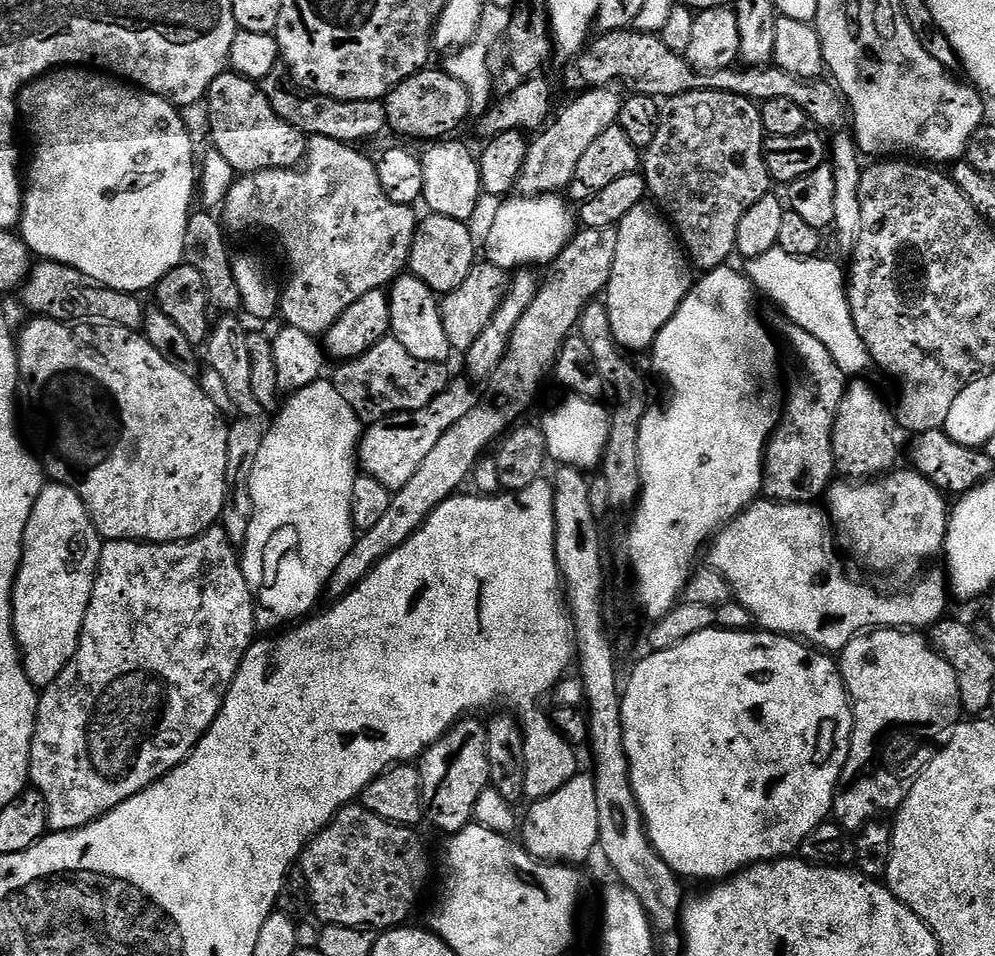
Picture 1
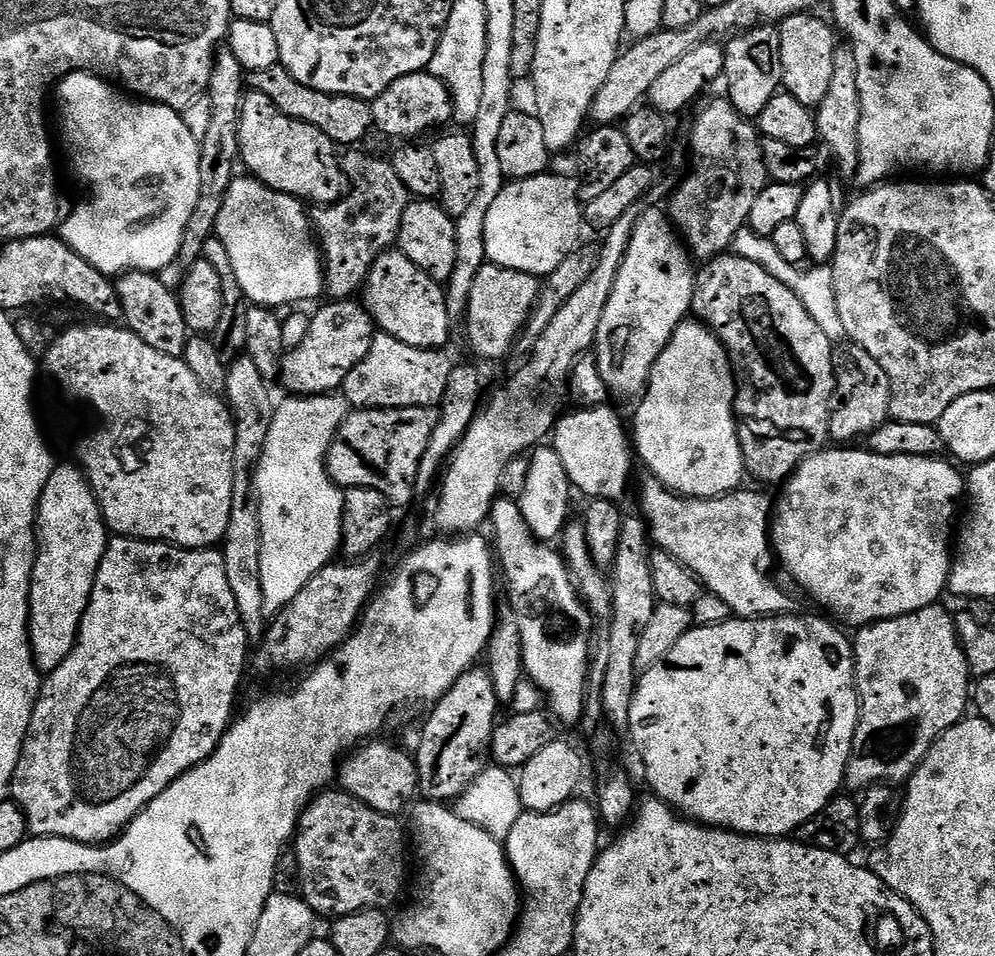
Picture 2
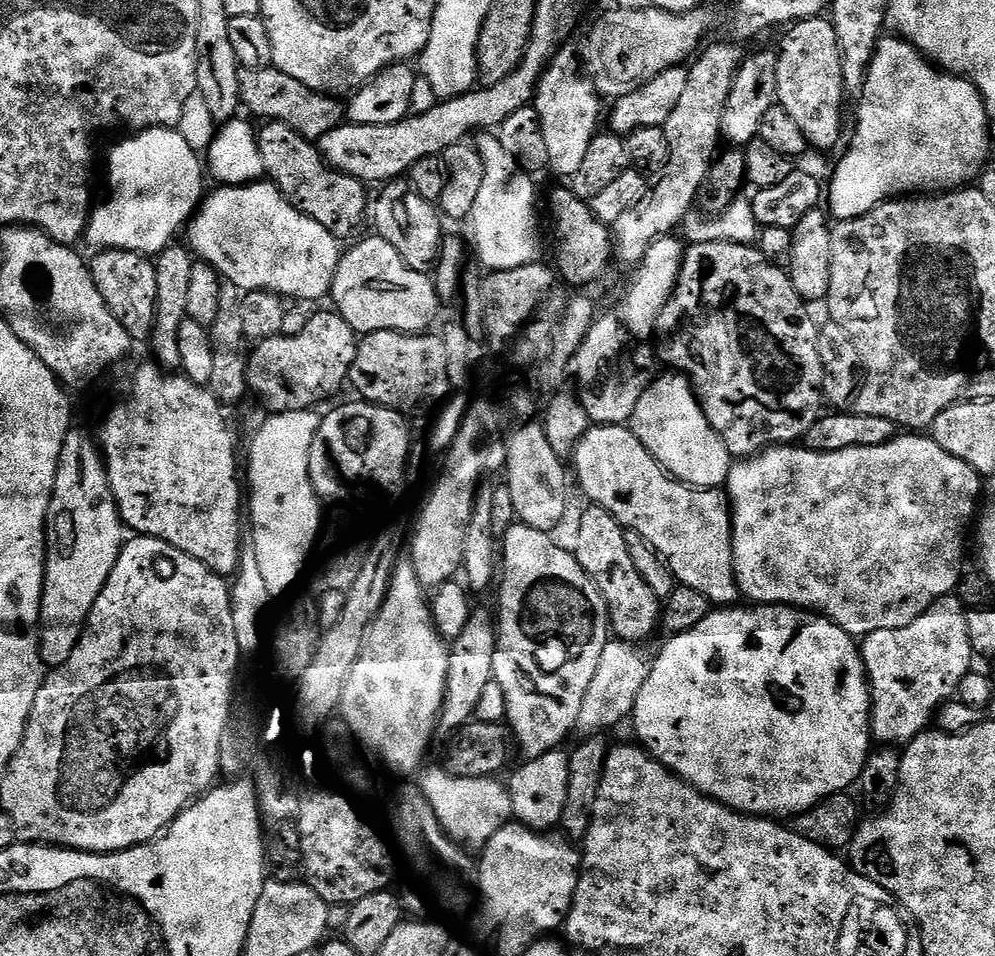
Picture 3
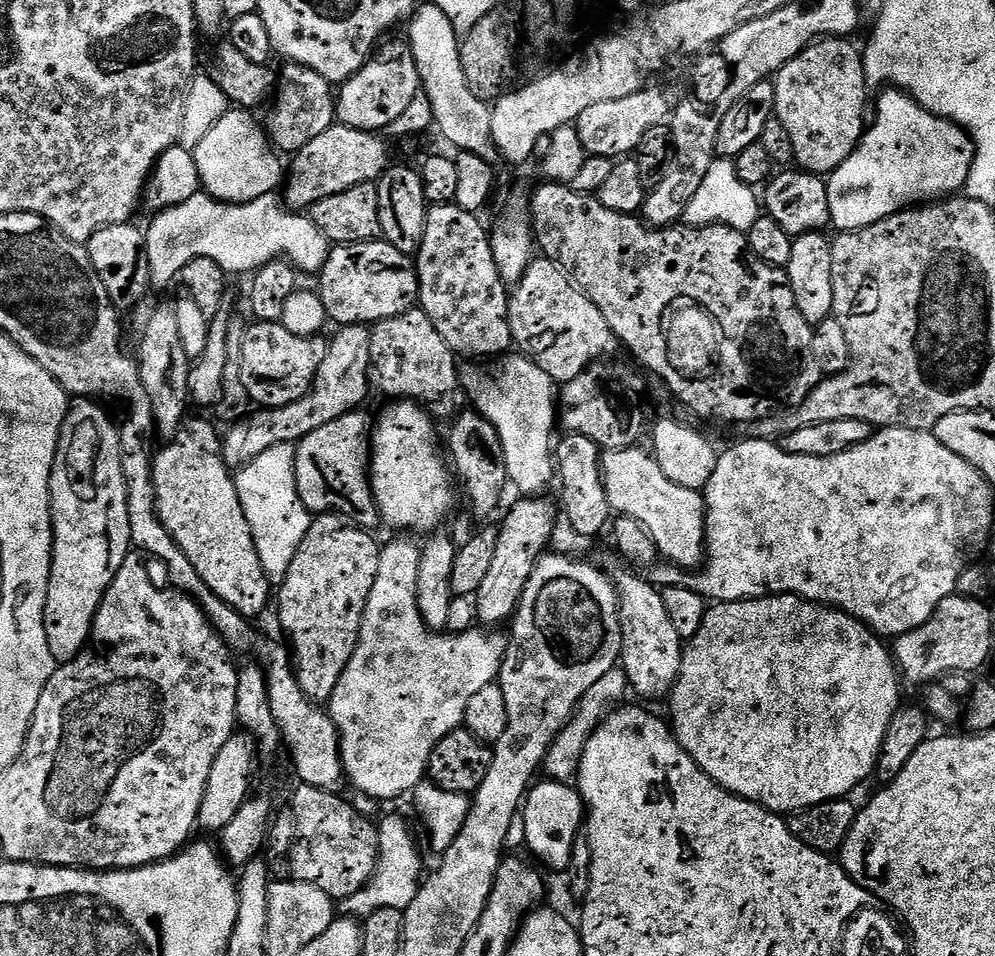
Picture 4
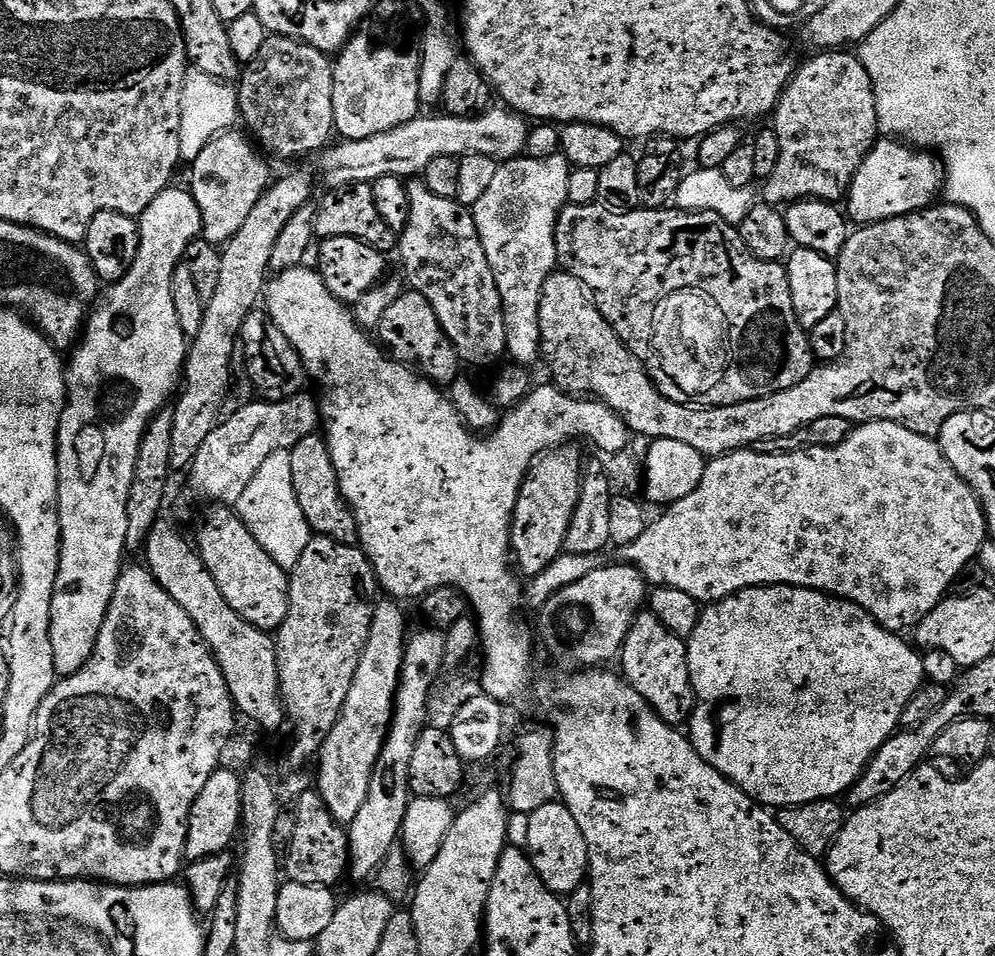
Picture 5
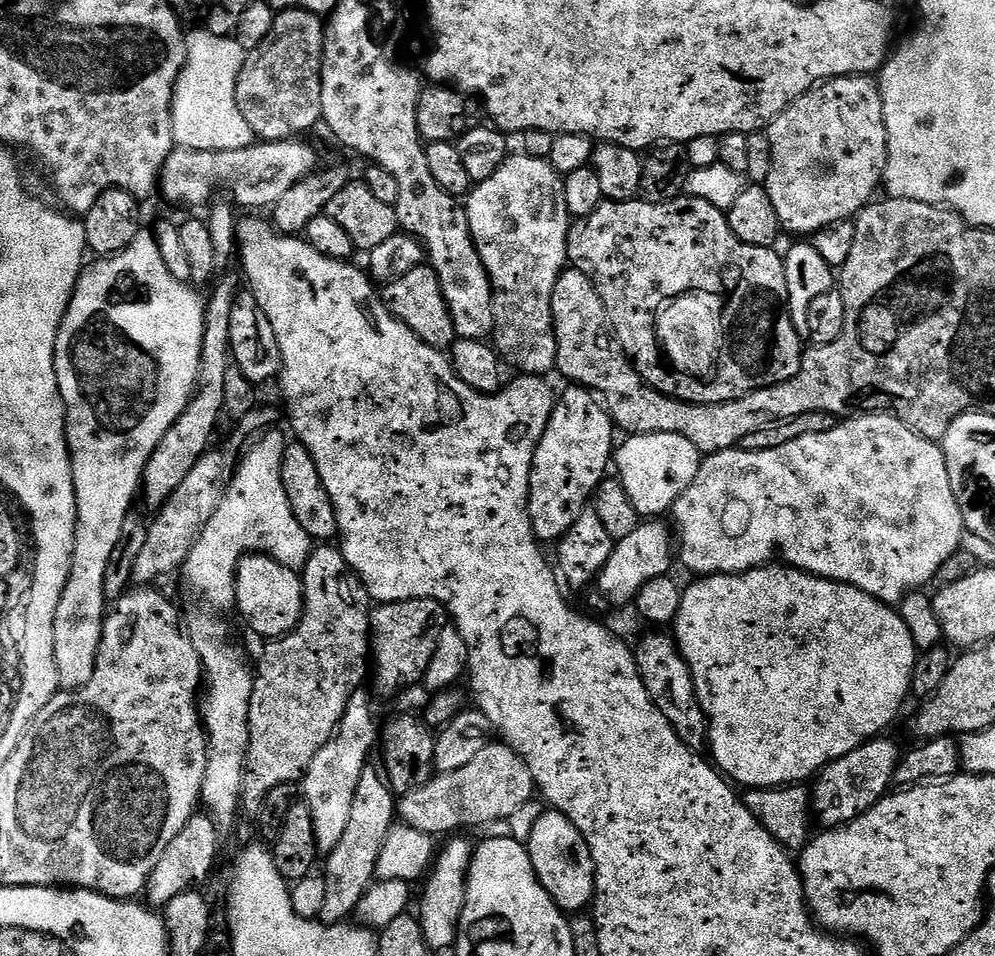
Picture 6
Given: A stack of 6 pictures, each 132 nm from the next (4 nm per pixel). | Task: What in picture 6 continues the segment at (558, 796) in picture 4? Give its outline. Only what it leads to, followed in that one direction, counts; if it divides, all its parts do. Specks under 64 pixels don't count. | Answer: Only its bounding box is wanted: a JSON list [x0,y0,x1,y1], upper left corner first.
[526,810,596,914]

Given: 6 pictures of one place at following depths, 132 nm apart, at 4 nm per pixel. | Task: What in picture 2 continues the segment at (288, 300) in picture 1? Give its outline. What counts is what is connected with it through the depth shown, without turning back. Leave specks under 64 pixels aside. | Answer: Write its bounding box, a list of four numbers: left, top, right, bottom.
[314,150,410,301]

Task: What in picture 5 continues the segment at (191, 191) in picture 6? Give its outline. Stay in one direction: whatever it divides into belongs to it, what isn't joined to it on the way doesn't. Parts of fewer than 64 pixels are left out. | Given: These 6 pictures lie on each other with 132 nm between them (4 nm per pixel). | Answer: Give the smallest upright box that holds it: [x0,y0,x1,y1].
[319,107,530,190]

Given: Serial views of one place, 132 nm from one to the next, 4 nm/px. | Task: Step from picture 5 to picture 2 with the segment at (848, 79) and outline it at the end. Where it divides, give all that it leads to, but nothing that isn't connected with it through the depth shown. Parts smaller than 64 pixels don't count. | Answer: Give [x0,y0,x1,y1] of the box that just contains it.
[778,14,838,110]

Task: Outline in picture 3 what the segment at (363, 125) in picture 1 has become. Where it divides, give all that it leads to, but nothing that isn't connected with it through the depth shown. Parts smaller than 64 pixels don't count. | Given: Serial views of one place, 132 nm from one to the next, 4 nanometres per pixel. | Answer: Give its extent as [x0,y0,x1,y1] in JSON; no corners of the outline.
[240,68,345,142]

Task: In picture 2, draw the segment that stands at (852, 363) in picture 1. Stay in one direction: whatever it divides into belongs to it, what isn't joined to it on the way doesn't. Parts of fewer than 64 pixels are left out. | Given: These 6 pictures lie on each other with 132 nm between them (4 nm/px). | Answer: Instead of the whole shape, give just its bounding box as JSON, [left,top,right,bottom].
[730,226,845,342]

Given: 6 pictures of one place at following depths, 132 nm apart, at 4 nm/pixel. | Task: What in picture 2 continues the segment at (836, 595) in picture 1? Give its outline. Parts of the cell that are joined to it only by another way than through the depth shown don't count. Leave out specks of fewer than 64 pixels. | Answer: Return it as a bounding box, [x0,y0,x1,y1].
[640,478,793,618]

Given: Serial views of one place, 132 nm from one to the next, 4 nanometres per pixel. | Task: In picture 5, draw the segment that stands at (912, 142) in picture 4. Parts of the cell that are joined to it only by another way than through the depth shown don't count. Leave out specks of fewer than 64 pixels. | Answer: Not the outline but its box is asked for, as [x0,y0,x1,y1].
[846,138,944,226]

